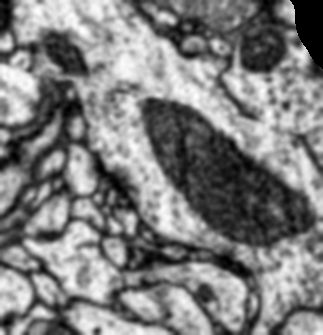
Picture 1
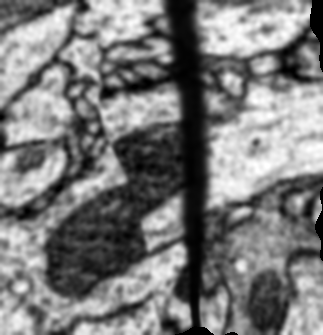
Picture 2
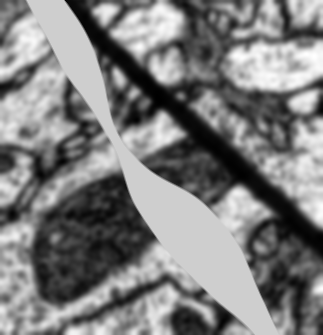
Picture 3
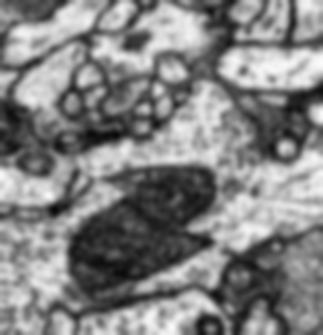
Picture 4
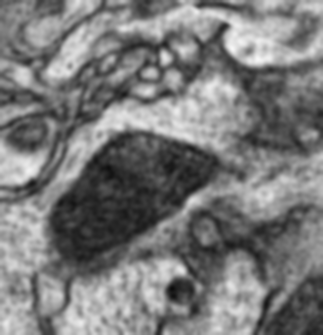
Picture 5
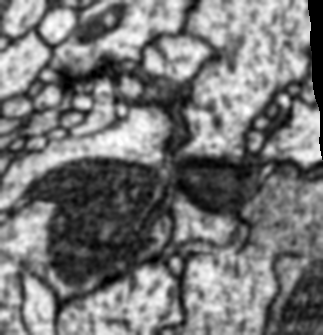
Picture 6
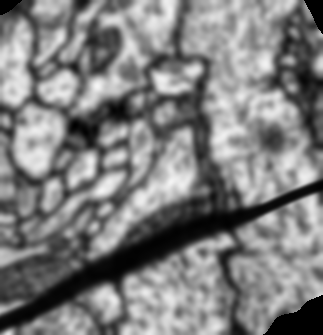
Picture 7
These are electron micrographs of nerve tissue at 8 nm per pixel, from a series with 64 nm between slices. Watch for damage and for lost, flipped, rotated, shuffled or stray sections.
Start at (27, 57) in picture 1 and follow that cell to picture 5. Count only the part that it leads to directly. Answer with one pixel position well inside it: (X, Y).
(308, 137)

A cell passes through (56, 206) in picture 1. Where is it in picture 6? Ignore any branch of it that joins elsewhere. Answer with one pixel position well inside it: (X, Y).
(132, 87)

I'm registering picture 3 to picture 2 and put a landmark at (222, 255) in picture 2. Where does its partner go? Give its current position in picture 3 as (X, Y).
(298, 274)

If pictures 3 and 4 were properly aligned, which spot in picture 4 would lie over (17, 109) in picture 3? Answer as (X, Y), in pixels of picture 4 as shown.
(20, 97)

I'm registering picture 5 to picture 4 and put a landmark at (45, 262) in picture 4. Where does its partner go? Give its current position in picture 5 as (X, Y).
(21, 243)

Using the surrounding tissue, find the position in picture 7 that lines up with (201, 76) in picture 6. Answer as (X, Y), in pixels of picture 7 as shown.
(212, 77)

